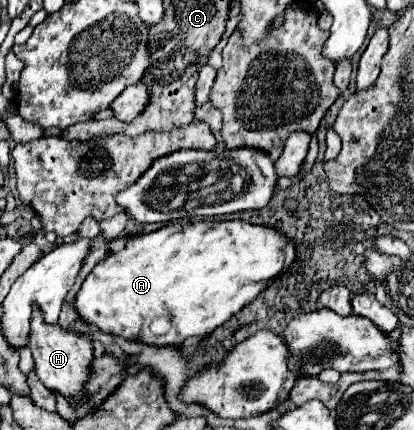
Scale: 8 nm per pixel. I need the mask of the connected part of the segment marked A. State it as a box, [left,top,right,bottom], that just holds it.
[75,220,295,346]

